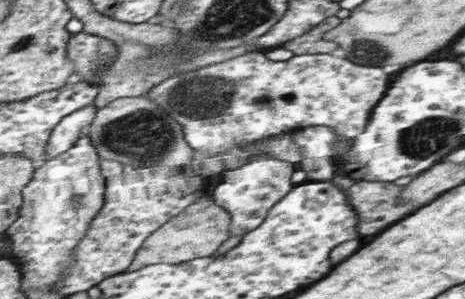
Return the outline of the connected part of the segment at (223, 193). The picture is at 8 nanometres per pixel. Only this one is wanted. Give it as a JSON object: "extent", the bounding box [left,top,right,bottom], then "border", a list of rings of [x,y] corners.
{"extent":[212,153,294,236],"border":[[[260,153],[260,155],[254,155],[241,168],[232,169],[223,174],[223,181],[214,189],[212,200],[229,210],[232,215],[230,236],[246,235],[266,219],[268,210],[284,196],[289,195],[294,187],[294,183],[290,181],[292,173],[294,173],[292,162]]]}

